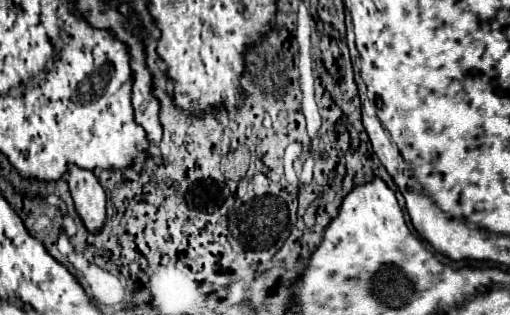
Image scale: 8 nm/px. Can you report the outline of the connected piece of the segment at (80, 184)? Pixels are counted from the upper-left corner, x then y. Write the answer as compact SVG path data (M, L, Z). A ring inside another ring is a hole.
M70 166L68 184L76 212L82 218L86 230L92 234L100 232L100 228L106 222L106 194L98 178L90 170L80 170L78 166Z

